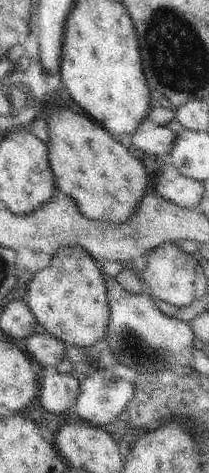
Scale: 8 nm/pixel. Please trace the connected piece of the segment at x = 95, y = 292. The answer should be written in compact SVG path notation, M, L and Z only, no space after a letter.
M80 245L65 246L54 253L48 266L31 274L28 306L39 324L68 346L89 347L102 339L109 323L109 302L98 261Z

